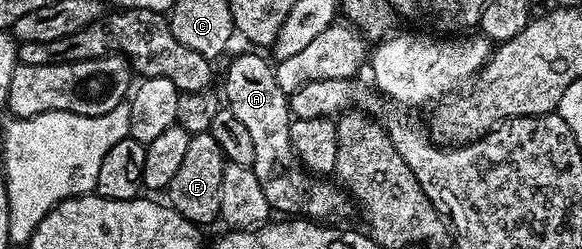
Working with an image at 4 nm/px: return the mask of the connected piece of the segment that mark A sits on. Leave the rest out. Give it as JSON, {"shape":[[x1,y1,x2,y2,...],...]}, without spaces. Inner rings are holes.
{"shape":[[260,55,238,56,237,59,229,65,228,72,226,72,224,75,224,91,222,90,222,95,223,98,226,100,227,110,232,111,234,113,234,117,238,117,238,121,242,121,242,125,246,125,246,130,248,130,248,132,250,133,250,138,254,140,254,161,252,162,251,168,254,171,255,176,258,177,259,184,262,185,262,190,266,195,266,200,269,202,269,205,273,212,278,213,278,211,284,211,280,213,283,213,285,216,288,217,300,216,313,221,344,221,340,219,346,218,347,215,351,213,351,211,354,211,354,200,352,196,349,195,348,192,340,186,339,182,333,181,331,178,328,177,317,177,309,173,306,170,304,164,300,162,299,157,297,157,296,150,292,148,292,142,288,140,288,125,290,122,290,112,288,109,289,95,287,95,286,93,282,93,282,89,278,85,276,68,271,62,268,64,267,61,264,60,263,57]]}

